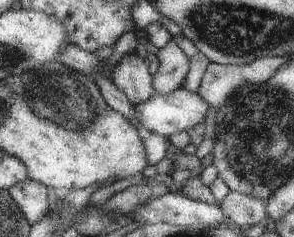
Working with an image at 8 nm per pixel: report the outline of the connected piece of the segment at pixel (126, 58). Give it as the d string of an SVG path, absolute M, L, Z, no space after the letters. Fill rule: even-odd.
M136 51L123 55L121 61L110 72L110 78L116 87L127 95L132 106L145 103L145 99L151 99L154 93L149 62Z

